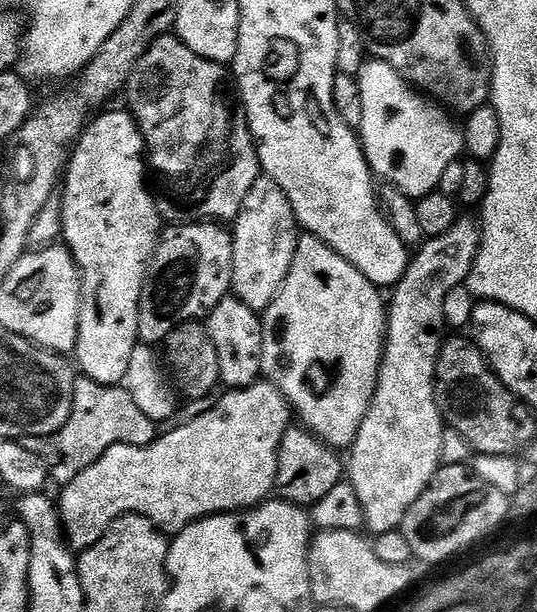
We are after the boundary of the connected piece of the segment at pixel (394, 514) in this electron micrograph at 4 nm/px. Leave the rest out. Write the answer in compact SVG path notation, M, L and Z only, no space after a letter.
M458 217L455 225L447 229L447 233L439 233L439 237L434 239L425 239L416 248L403 277L397 286L392 288L393 300L390 298L387 303L387 330L381 370L377 377L377 391L352 445L353 456L347 459L347 482L353 486L359 497L359 505L365 518L364 526L370 527L374 536L391 533L400 528L407 517L407 509L411 509L411 505L419 501L419 497L443 465L441 450L445 447L447 424L441 418L441 411L437 407L436 384L437 358L447 335L443 305L447 293L451 293L451 289L462 286L468 280L480 248L481 229L478 220Z

